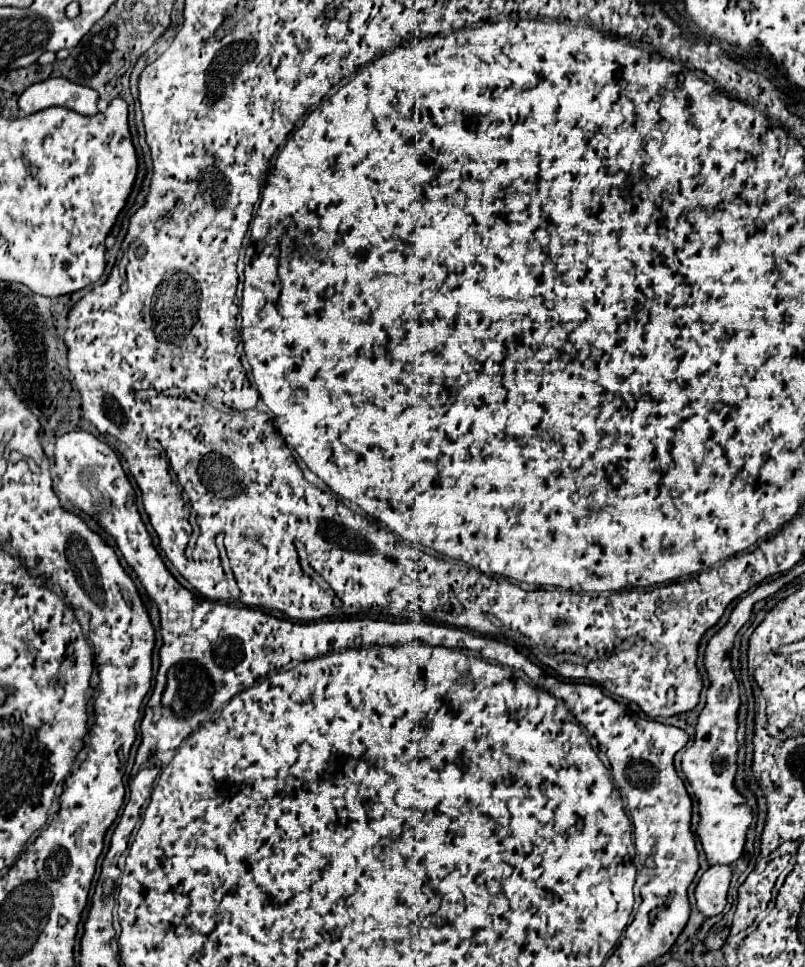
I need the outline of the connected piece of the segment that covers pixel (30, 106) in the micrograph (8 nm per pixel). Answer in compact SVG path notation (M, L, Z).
M50 77L46 81L30 85L20 97L18 107L24 115L32 115L36 111L48 107L68 107L80 115L96 115L98 107L98 93L90 87L76 85L62 77Z

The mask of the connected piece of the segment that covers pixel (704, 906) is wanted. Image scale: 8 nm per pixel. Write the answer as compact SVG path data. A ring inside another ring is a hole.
M712 865L700 879L696 887L696 903L698 909L706 915L720 915L726 907L728 887L732 879L732 867L730 865Z

